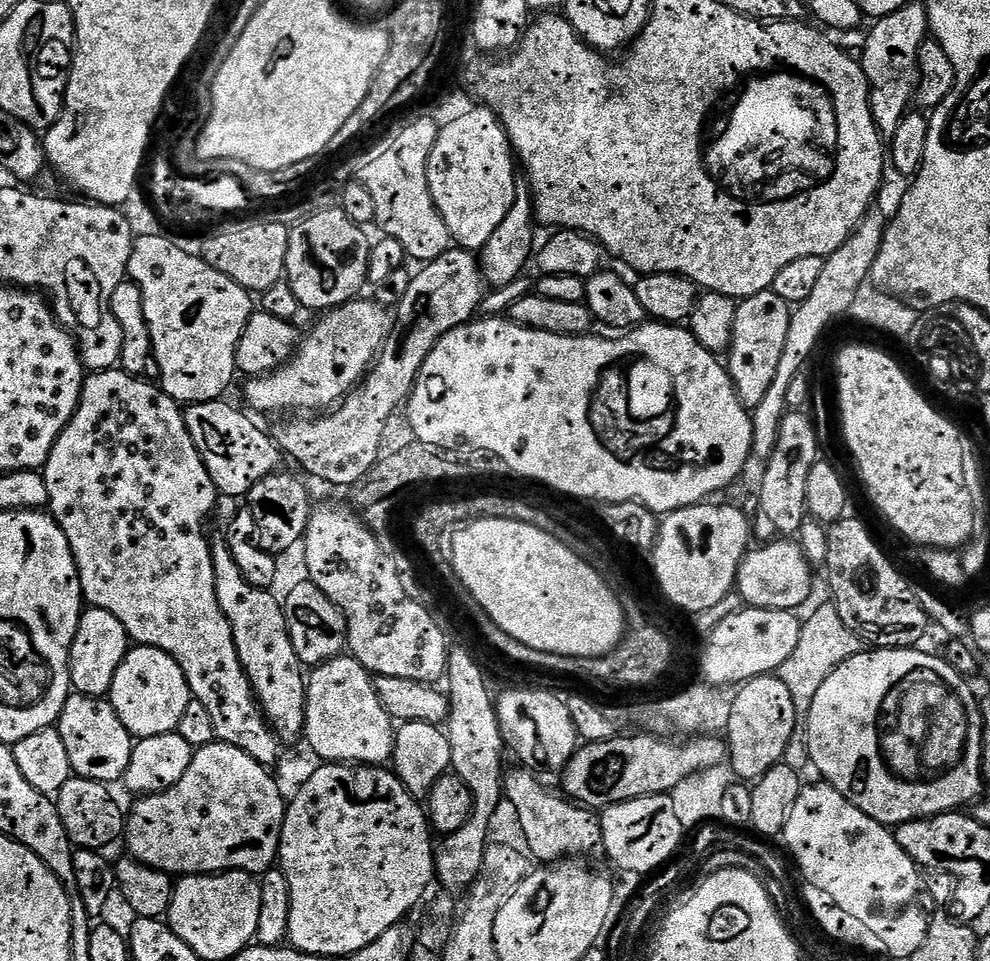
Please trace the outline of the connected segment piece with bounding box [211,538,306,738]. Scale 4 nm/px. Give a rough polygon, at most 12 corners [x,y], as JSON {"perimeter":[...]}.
{"perimeter":[[211,545],[218,606],[277,736],[304,731],[306,668],[284,606]]}

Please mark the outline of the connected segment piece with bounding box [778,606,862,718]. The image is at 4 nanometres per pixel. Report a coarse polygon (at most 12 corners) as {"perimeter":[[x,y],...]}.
{"perimeter":[[820,608],[778,671],[797,717],[818,686],[862,650],[862,640]]}

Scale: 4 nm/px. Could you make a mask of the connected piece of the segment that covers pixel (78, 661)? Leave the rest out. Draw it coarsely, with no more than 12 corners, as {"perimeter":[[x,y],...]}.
{"perimeter":[[85,607],[70,650],[79,695],[104,698],[130,647],[128,631]]}

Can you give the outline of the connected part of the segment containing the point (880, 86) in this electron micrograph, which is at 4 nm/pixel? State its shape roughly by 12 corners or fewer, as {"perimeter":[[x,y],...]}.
{"perimeter":[[928,9],[881,16],[858,59],[890,142],[916,99]]}

